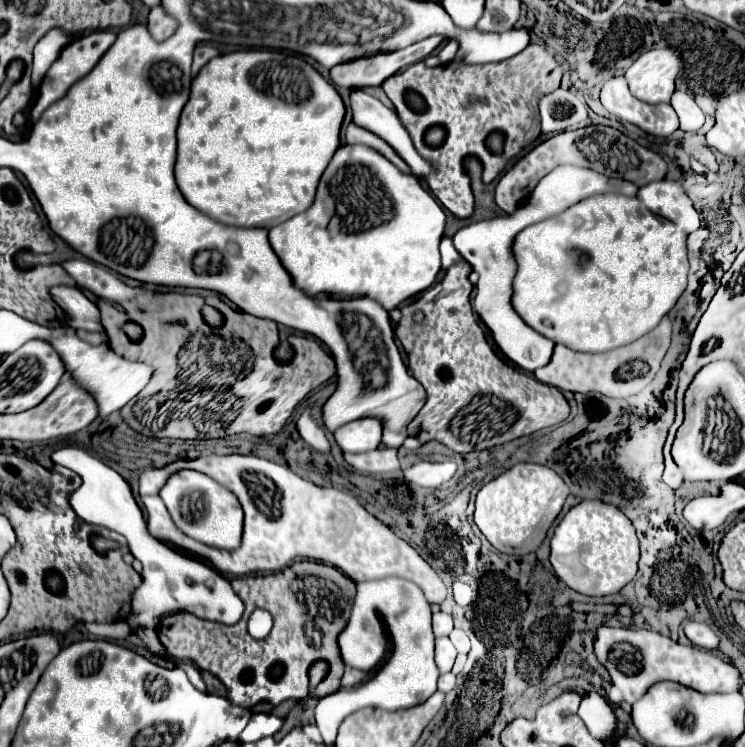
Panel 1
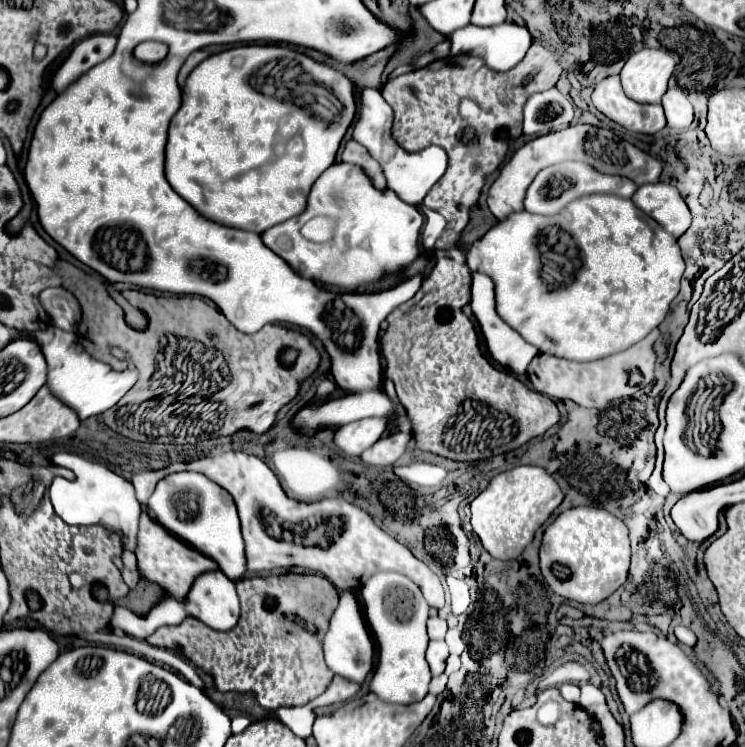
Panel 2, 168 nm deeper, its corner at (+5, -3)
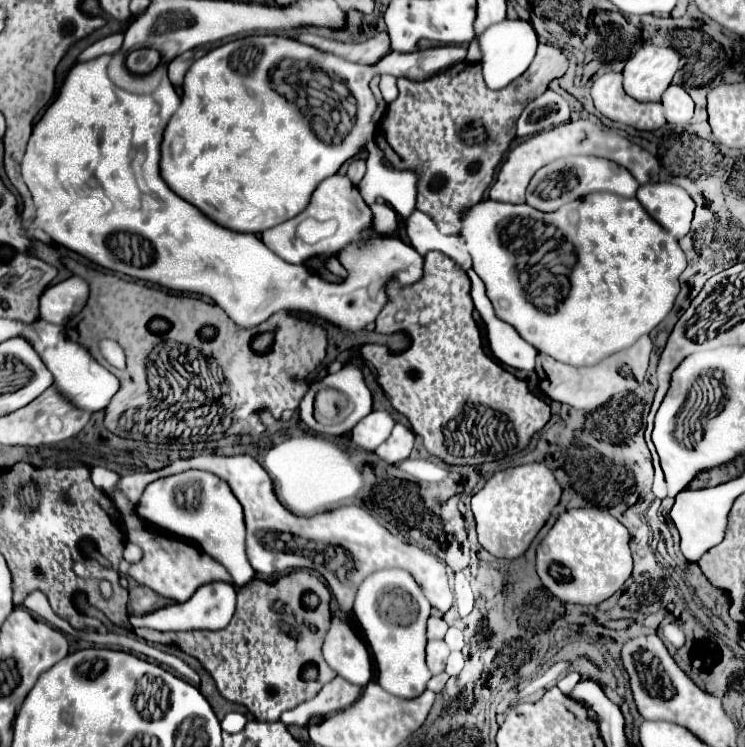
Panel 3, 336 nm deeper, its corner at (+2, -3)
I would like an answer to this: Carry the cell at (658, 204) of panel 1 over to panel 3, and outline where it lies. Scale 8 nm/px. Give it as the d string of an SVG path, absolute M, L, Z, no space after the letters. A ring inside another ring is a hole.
M671 182L643 184L637 190L637 200L675 238L683 238L691 230L695 202L681 186Z

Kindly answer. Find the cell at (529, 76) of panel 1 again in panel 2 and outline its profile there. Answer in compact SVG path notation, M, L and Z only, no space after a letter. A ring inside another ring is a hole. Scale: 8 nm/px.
M534 42L524 60L520 60L512 70L504 74L488 70L482 58L464 54L434 60L420 70L400 74L384 84L382 96L394 110L392 136L396 142L410 152L418 152L436 144L448 154L446 174L436 182L436 186L430 188L422 202L448 220L438 246L452 248L456 244L460 232L468 224L470 208L480 198L486 176L496 172L504 162L510 148L510 138L522 136L524 102L532 94L552 88L558 82L560 72L562 68L554 52ZM462 98L470 98L480 106L480 144L472 124L460 116Z

